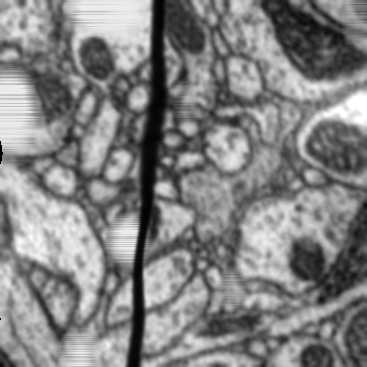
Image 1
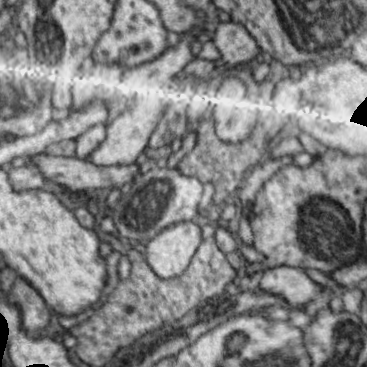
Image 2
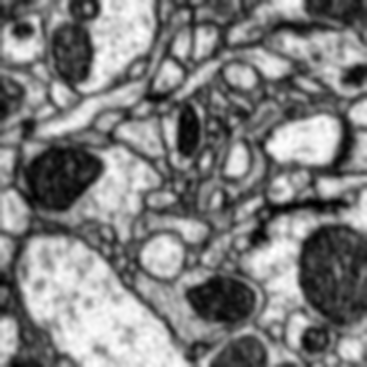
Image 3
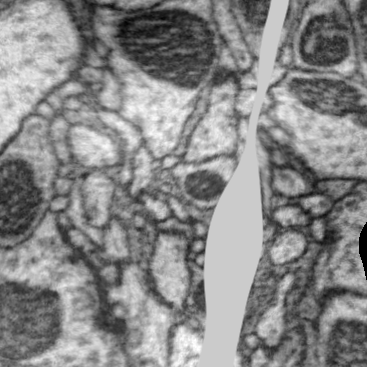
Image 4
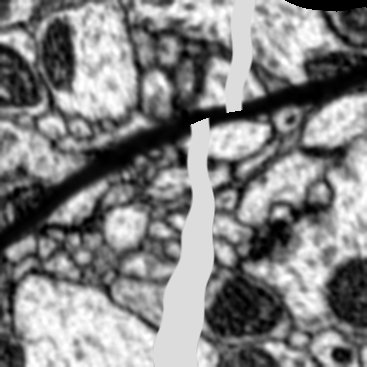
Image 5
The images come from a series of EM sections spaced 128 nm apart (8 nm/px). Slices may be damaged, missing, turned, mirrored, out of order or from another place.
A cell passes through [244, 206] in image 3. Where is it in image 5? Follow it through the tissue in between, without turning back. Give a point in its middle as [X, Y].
[224, 225]

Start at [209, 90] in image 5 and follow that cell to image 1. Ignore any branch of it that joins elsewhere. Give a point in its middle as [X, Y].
[245, 79]

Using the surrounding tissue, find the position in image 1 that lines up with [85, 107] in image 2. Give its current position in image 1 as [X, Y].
[115, 121]

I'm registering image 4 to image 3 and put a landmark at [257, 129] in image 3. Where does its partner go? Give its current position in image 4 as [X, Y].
[182, 259]

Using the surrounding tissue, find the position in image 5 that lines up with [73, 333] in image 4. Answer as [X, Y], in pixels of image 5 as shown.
[351, 232]

